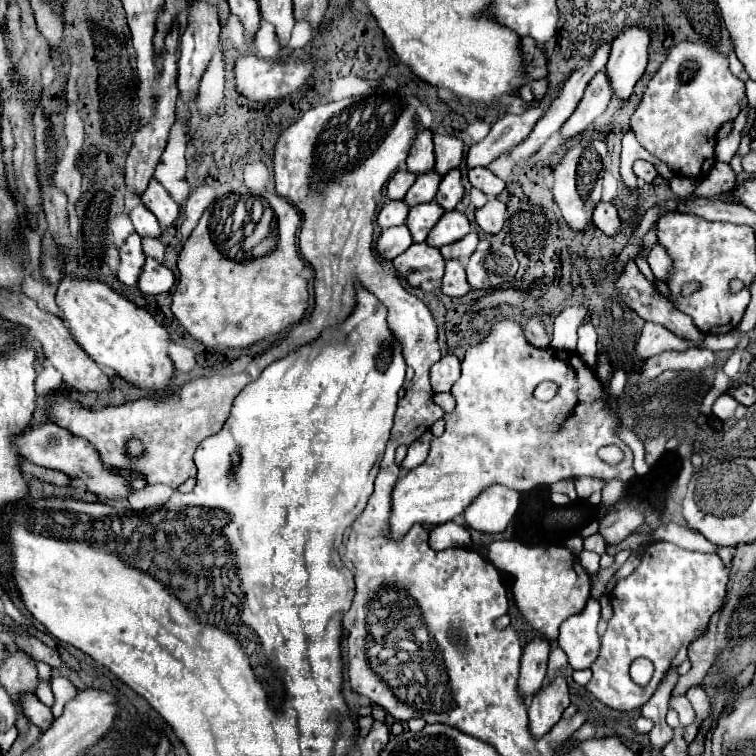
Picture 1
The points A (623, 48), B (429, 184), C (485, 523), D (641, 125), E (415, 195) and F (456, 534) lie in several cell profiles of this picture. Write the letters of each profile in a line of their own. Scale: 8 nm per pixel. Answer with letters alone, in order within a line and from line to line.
A
B E
C
D
F

